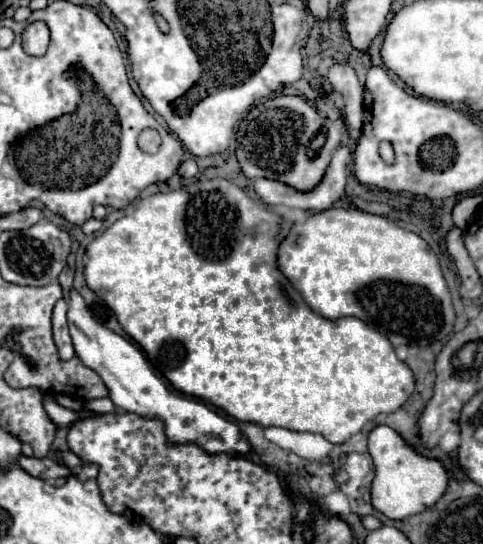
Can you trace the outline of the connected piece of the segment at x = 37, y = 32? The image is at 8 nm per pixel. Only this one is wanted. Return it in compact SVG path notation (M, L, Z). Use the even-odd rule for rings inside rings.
M34 22L34 24L28 24L26 30L22 32L22 46L28 54L32 56L42 56L48 48L48 26L44 26L44 22Z

